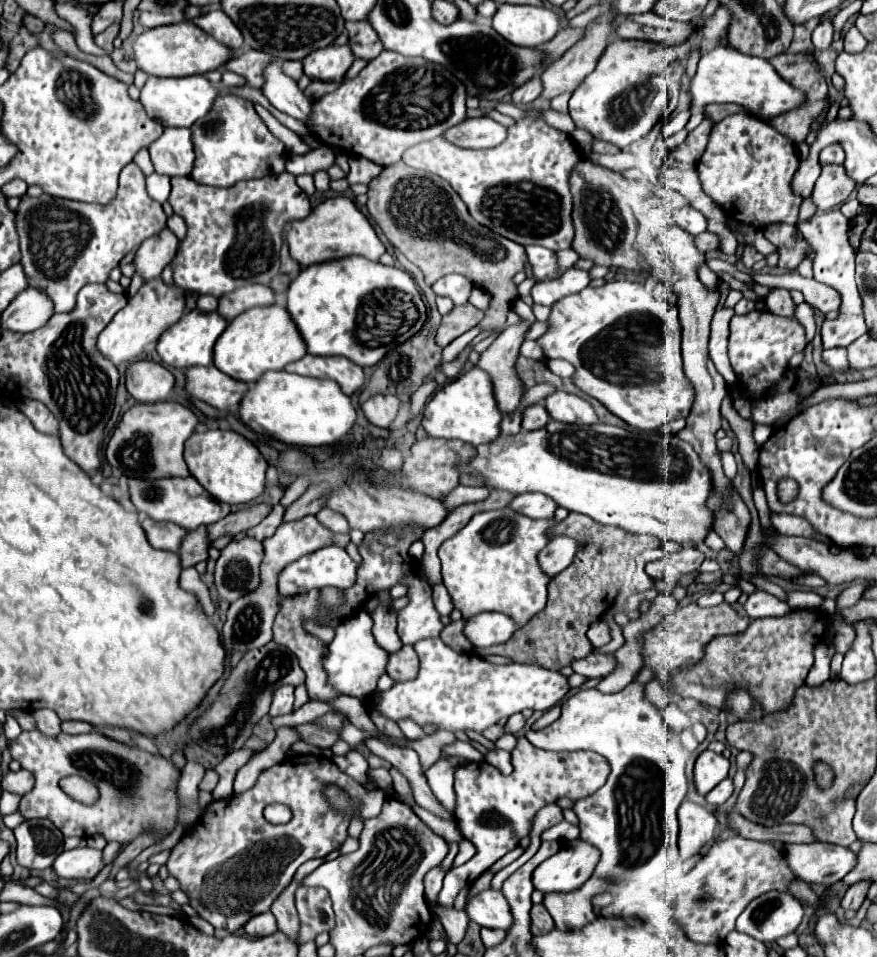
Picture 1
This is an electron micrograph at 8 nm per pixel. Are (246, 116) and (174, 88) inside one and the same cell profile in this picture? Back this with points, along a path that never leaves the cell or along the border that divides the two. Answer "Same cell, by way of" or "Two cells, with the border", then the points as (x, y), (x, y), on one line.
Two cells, with the border (191, 128), (196, 121), (205, 117), (205, 114), (212, 110), (216, 99), (223, 92)

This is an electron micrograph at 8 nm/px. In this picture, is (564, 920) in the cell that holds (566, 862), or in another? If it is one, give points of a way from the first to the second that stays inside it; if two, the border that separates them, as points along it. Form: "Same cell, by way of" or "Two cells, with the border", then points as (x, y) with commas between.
Two cells, with the border (545, 894), (576, 892), (593, 876)

